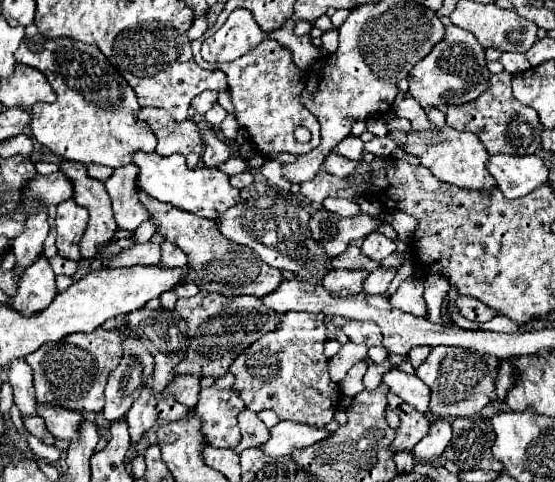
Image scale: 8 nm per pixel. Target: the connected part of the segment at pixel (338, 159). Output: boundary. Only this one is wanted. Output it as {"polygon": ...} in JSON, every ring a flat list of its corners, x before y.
{"polygon":[[330,153,326,159,324,159,324,169,328,171,328,173,334,173,334,175,338,175,338,177,350,177,354,171,356,171,356,161,350,161,350,159,346,159,346,157,342,157,342,155,334,155,334,153]]}

